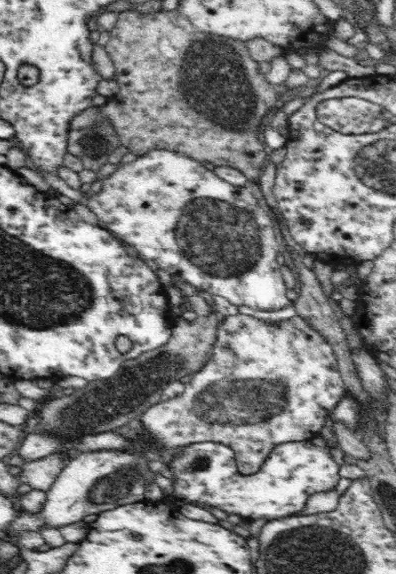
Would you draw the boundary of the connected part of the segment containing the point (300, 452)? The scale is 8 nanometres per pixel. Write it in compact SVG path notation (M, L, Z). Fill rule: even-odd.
M217 441L198 442L188 444L183 447L183 452L174 455L167 467L172 470L173 478L173 497L182 499L187 498L185 502L191 502L193 506L213 506L235 514L243 516L251 521L261 518L261 520L277 520L297 516L301 510L305 510L307 498L317 492L327 492L333 490L341 476L339 475L339 464L335 462L327 448L322 448L312 444L311 441L286 442L277 444L273 452L265 458L265 464L261 470L255 474L239 474L234 450L228 445L219 444Z

